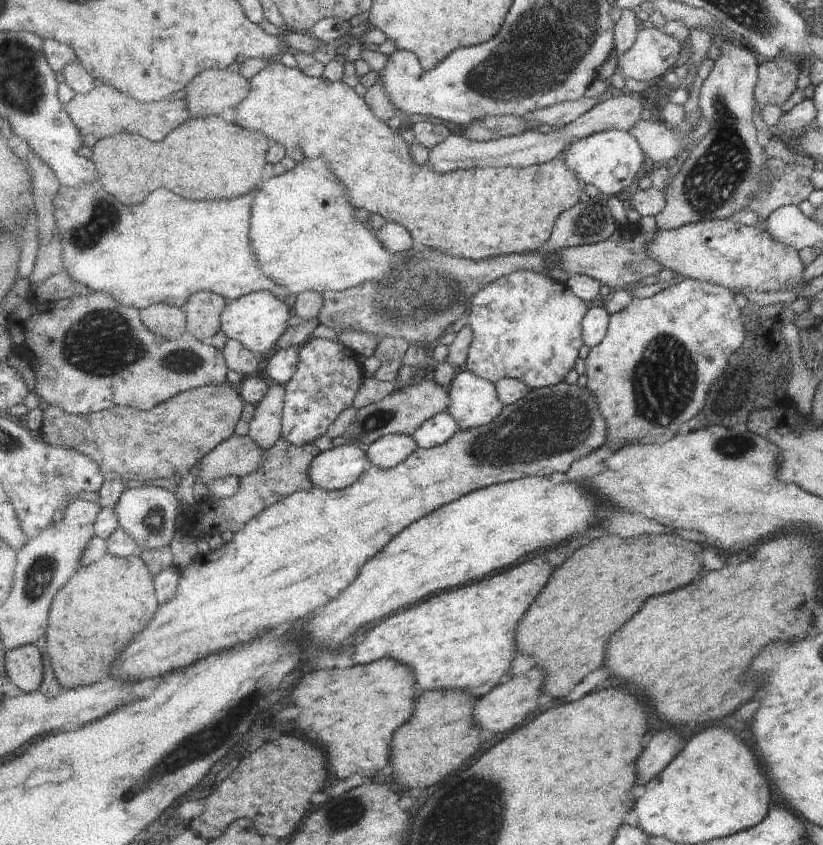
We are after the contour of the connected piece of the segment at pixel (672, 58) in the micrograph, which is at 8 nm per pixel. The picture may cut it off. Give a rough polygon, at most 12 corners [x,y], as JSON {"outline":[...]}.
{"outline":[[643,25],[619,57],[621,76],[652,83],[676,66],[681,45]]}

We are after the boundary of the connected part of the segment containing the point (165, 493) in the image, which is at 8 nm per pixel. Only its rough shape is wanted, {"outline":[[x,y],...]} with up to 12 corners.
{"outline":[[128,489],[114,509],[139,556],[175,540],[173,491]]}

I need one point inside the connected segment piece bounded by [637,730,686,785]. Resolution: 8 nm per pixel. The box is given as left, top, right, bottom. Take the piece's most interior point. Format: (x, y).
(665, 747)

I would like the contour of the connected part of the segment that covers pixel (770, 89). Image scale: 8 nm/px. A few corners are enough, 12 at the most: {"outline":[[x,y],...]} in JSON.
{"outline":[[759,59],[757,106],[779,105],[795,90],[801,63]]}

